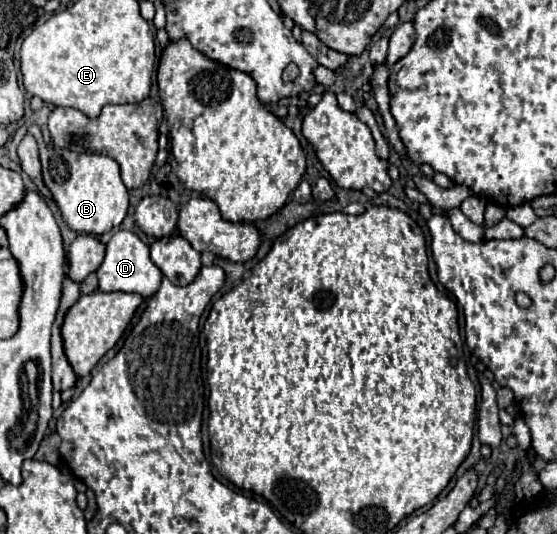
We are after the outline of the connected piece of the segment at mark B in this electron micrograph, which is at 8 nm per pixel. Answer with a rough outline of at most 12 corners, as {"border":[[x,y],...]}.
{"border":[[38,142],[66,224],[100,236],[126,216],[120,166]]}

